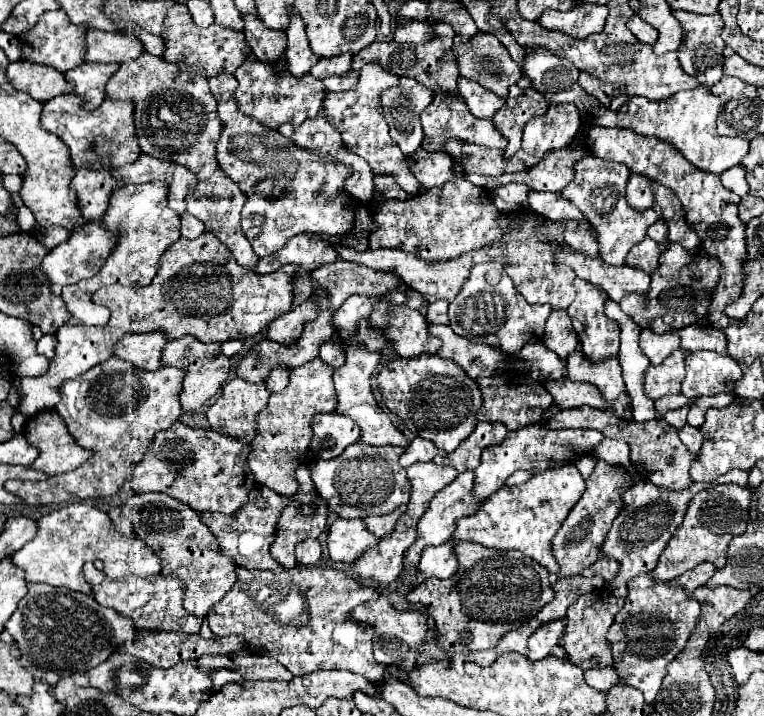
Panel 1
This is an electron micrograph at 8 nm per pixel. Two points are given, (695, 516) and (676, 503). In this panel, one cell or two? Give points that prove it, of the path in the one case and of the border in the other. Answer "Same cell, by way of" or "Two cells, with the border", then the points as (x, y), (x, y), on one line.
Two cells, with the border (666, 544), (670, 541), (672, 534), (678, 529), (678, 526), (682, 525), (687, 507), (692, 498), (703, 491), (714, 489), (717, 485), (720, 485)

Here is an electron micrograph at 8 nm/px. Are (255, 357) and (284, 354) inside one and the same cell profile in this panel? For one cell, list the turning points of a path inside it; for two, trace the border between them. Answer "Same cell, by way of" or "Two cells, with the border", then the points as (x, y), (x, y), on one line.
Same cell, by way of (270, 362)

